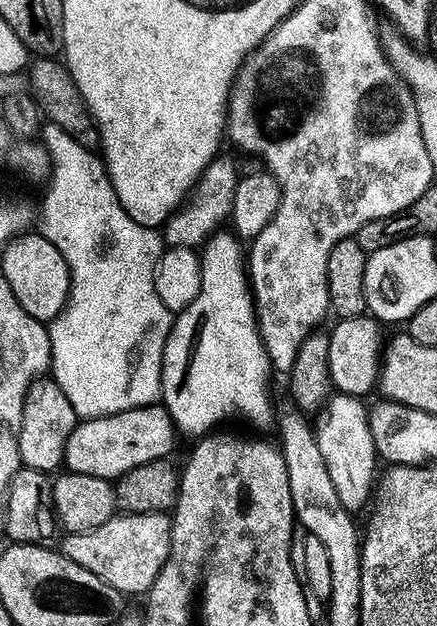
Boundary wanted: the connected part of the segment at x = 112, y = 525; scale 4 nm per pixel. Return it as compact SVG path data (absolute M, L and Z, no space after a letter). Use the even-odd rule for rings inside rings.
M118 511L108 519L108 523L100 523L100 527L92 527L92 531L66 533L63 538L60 551L68 559L72 559L72 563L84 567L84 571L92 571L92 575L96 575L96 579L108 583L108 587L112 587L117 593L145 595L149 593L152 583L158 581L160 569L170 554L170 517L166 513Z

